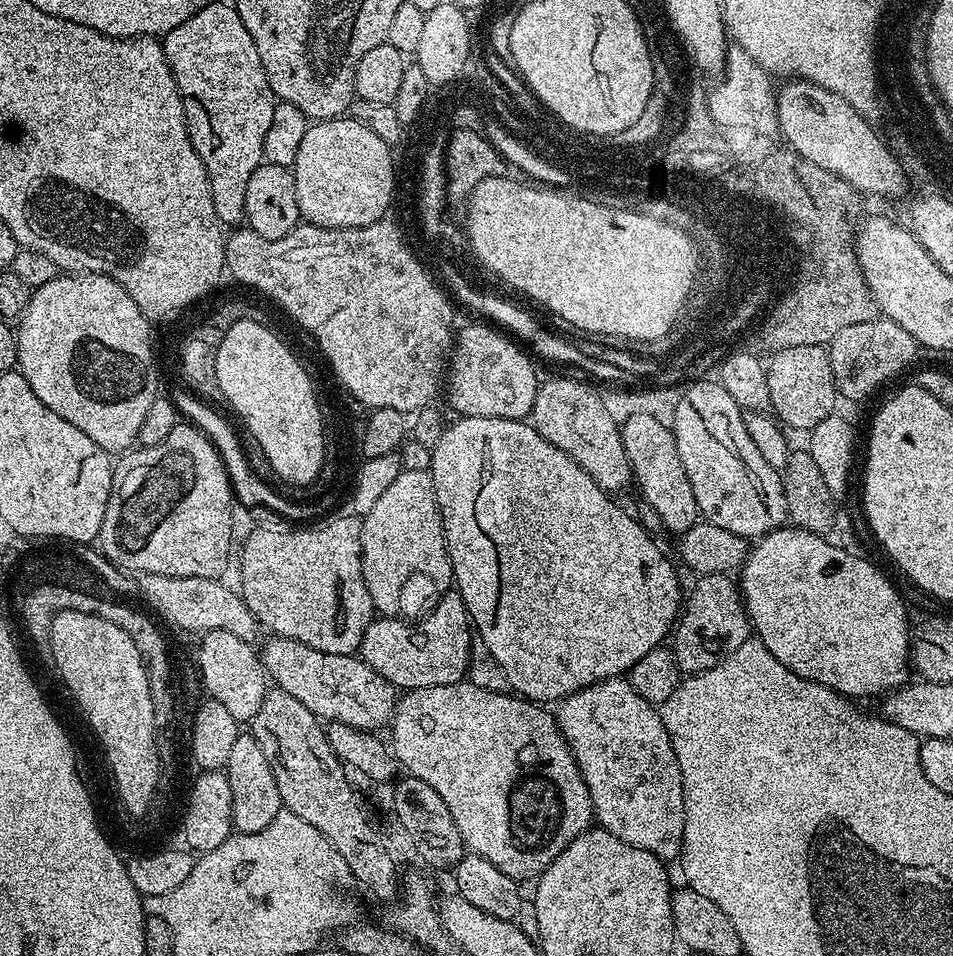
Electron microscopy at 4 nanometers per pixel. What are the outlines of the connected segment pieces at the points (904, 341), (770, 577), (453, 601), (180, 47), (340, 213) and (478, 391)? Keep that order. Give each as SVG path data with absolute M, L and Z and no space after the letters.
M885 316L842 328L828 345L831 374L837 393L844 399L868 397L878 386L902 371L914 358L918 345L902 326Z
M781 526L759 537L749 547L738 569L738 585L755 639L760 640L782 666L802 678L832 688L845 698L880 698L896 691L909 679L910 624L908 628L904 600L884 577L883 570L858 555L832 546L824 534Z
M449 590L432 611L415 622L399 618L373 618L362 634L359 657L397 690L458 684L468 672L474 629L460 593Z
M210 2L202 6L202 10L186 18L182 26L174 26L174 30L165 32L162 43L166 62L174 74L174 82L181 96L191 103L193 100L208 119L208 129L204 133L198 130L192 132L192 145L198 158L202 158L206 166L220 223L224 226L239 225L244 220L246 182L250 182L250 174L254 174L254 170L264 160L266 130L270 130L270 122L274 118L274 106L278 102L275 94L270 90L270 82L266 82L266 70L262 70L262 58L258 58L254 38L250 38L250 30L242 26L242 18L238 18L235 7L231 3Z
M337 118L335 120L322 120L319 122L309 123L306 130L306 138L302 138L302 146L298 146L298 158L296 163L292 165L292 177L294 178L294 190L298 190L298 210L301 217L307 223L317 224L323 228L353 228L354 226L370 226L377 224L389 215L388 207L392 204L392 195L396 192L396 168L392 165L393 149L386 142L382 142L378 138L378 134L374 134L371 127L364 125L363 122L353 118Z
M477 323L457 331L450 352L446 388L448 384L448 400L453 410L468 417L527 419L540 385L531 360L505 333L493 325Z

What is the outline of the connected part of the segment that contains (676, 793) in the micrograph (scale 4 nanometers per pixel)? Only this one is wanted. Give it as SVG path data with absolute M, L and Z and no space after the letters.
M627 678L599 680L596 684L578 689L560 700L555 705L554 717L565 742L568 743L568 749L572 752L580 776L584 779L584 785L592 803L595 823L599 827L605 828L610 834L614 834L614 838L622 838L622 842L626 842L630 846L638 846L638 850L650 850L650 854L654 854L659 860L675 861L680 855L680 847L684 841L684 791L682 790L682 774L678 770L678 758L674 758L674 746L670 742L670 734L662 722L657 705L646 702L646 698L642 698L642 694L638 694L638 690L634 690L634 686Z

